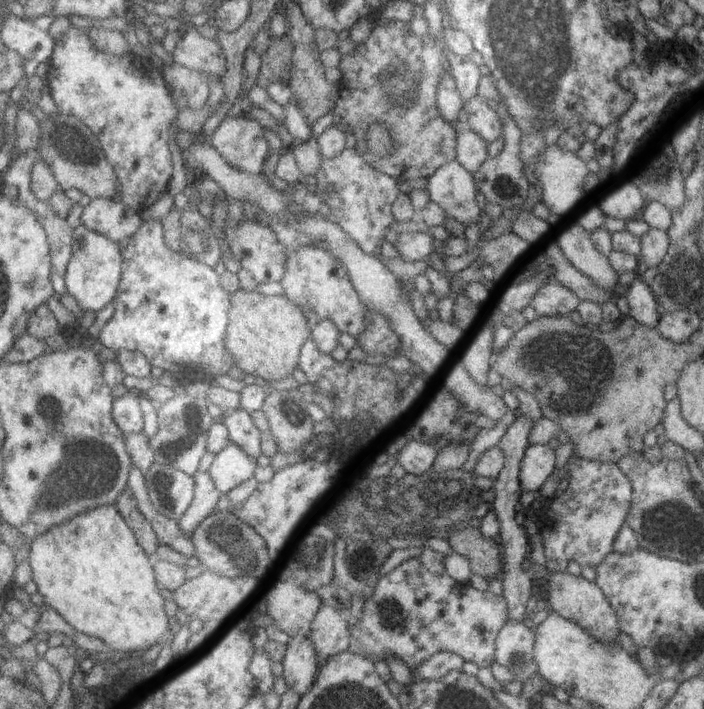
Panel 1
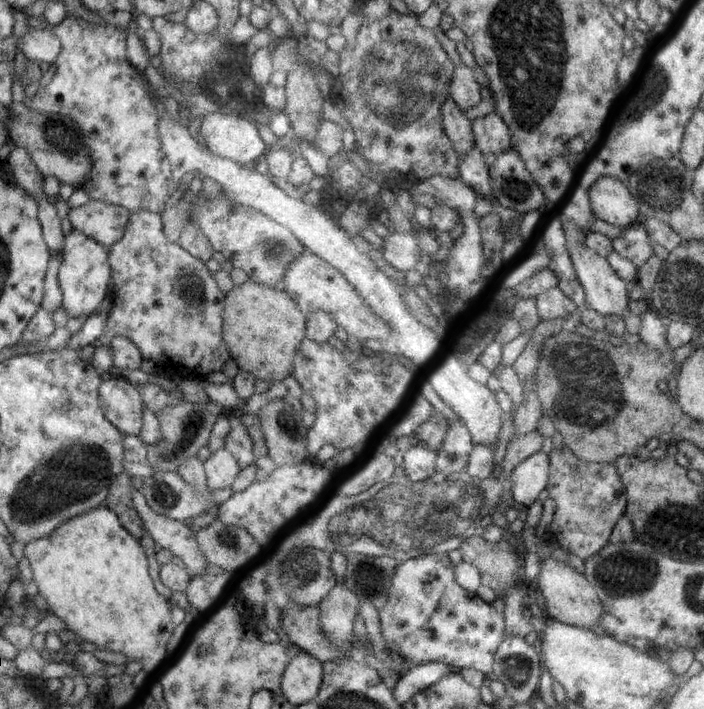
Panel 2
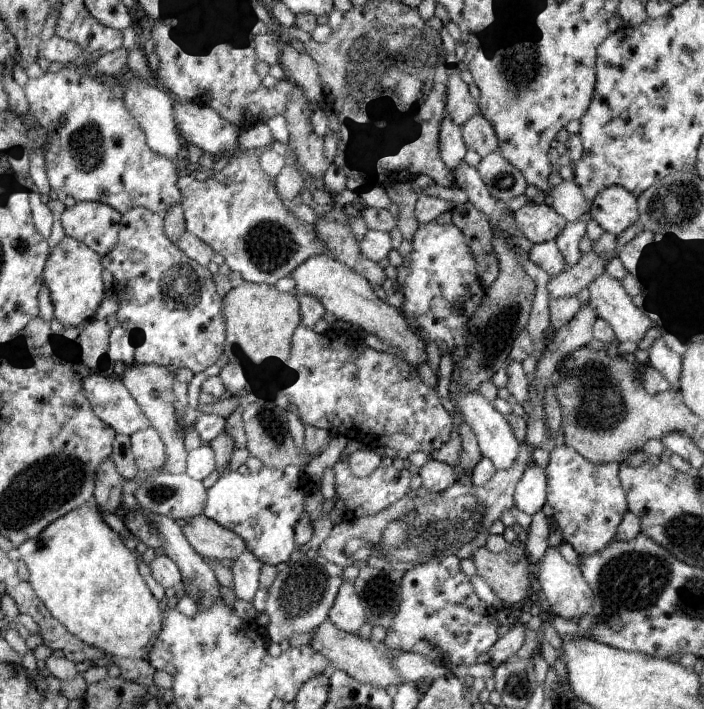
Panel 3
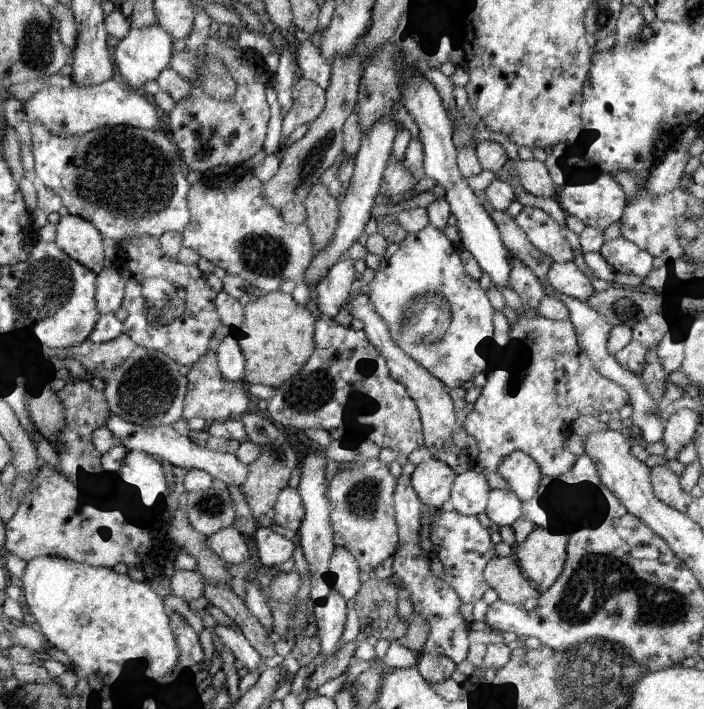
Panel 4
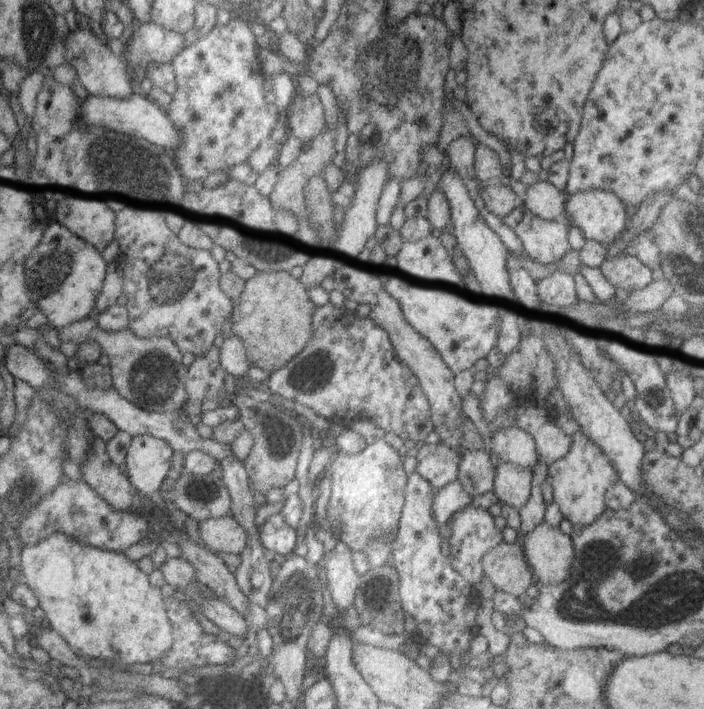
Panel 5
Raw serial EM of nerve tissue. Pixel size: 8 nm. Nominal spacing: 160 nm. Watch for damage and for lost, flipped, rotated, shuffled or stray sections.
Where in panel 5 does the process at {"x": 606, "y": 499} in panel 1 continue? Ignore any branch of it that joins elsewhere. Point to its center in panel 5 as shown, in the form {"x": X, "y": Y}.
{"x": 580, "y": 482}

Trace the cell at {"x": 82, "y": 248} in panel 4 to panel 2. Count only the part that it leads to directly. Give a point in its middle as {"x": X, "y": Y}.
{"x": 107, "y": 223}

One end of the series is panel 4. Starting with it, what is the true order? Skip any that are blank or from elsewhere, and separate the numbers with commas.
4, 5, 3, 2, 1

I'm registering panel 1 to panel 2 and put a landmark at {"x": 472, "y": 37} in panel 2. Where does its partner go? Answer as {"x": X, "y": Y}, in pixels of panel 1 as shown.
{"x": 471, "y": 38}

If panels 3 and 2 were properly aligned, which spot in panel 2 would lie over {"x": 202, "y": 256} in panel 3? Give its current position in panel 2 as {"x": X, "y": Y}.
{"x": 205, "y": 258}

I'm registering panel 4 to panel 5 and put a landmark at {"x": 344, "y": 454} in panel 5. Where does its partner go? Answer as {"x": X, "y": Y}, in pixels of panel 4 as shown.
{"x": 341, "y": 467}

